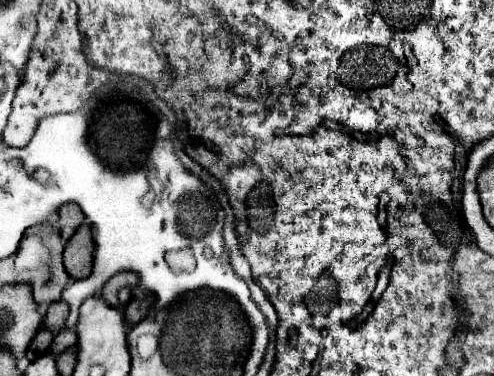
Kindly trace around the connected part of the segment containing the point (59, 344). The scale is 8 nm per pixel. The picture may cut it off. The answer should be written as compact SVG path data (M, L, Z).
M64 329L64 331L60 331L60 333L54 337L48 353L52 353L52 355L56 357L56 355L60 355L62 351L66 351L66 349L70 349L70 347L74 347L74 345L76 345L76 333Z

